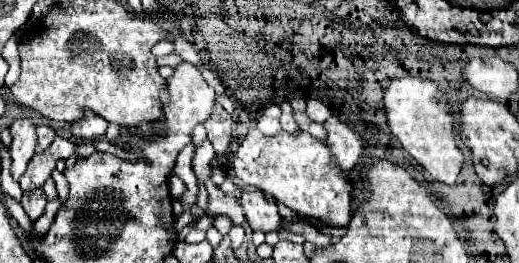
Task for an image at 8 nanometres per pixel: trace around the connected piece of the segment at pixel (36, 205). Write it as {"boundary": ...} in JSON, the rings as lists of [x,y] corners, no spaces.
{"boundary":[[[38,187],[36,191],[26,191],[26,193],[22,195],[22,201],[20,201],[20,203],[22,203],[24,211],[28,213],[28,217],[30,217],[32,221],[36,221],[36,219],[44,213],[48,199],[46,199],[44,191]]]}

